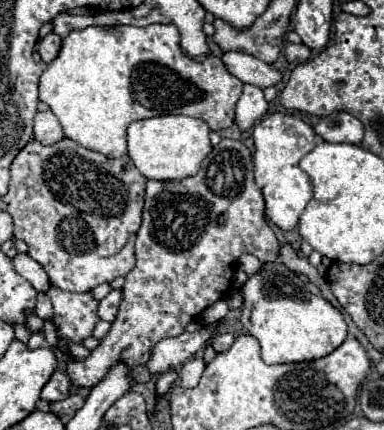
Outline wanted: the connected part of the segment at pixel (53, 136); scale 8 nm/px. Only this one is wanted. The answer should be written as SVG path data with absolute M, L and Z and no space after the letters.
M50 110L38 112L34 118L34 140L38 140L44 146L52 146L60 142L62 138L64 134L62 134L62 126L58 118Z

